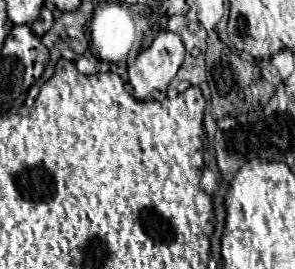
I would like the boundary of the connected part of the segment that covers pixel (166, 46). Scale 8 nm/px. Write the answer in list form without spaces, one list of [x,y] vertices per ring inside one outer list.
[[[160,30],[154,42],[128,64],[128,82],[138,100],[152,90],[166,92],[184,60],[182,38],[170,30]]]

